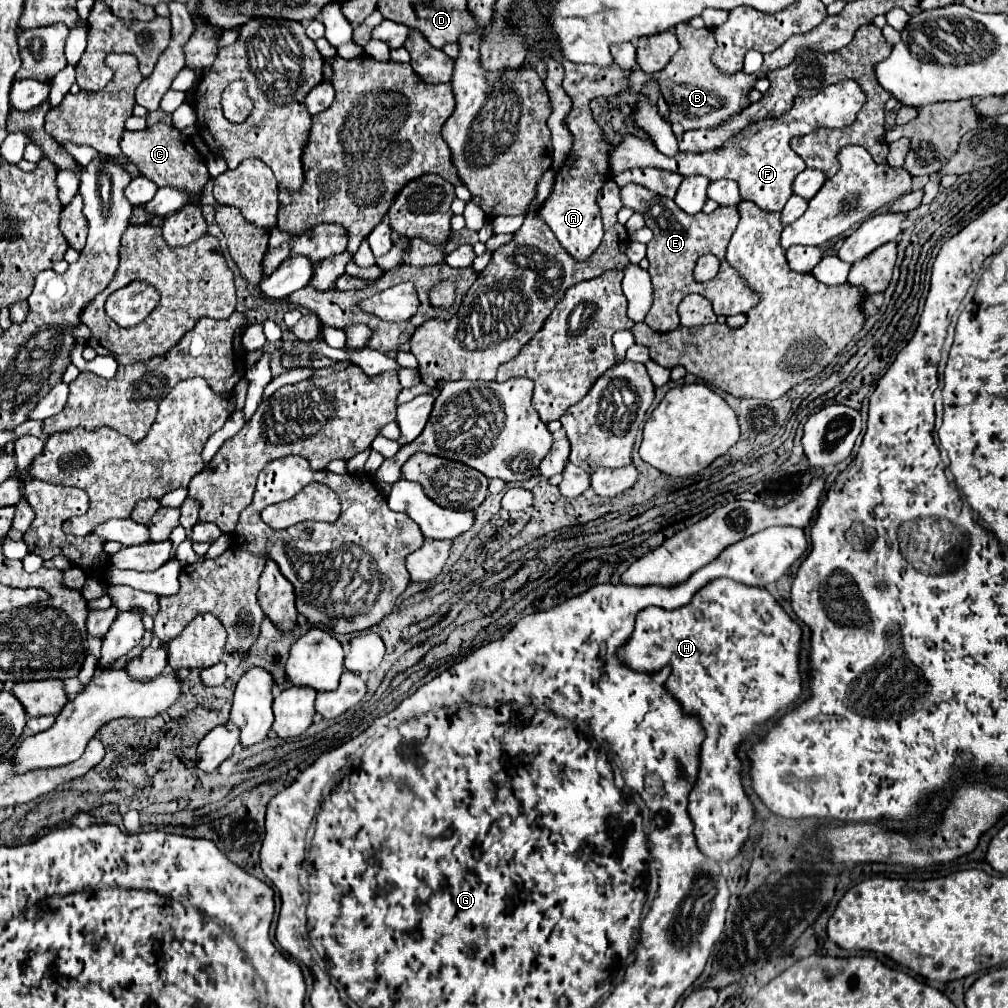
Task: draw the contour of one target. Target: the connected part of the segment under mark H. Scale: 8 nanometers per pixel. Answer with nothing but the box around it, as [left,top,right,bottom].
[615,578,801,862]

